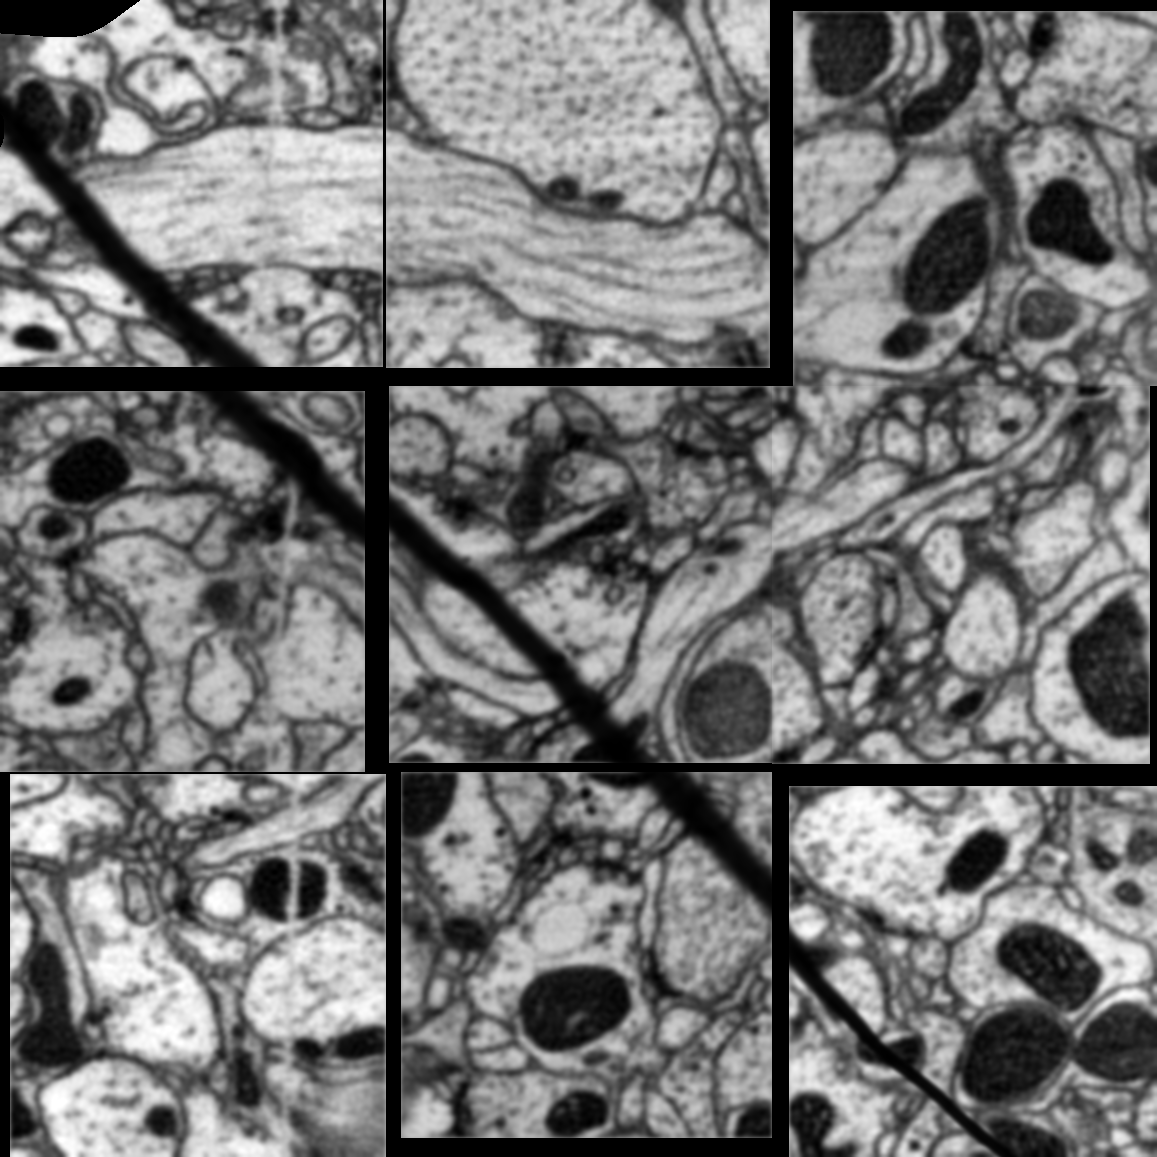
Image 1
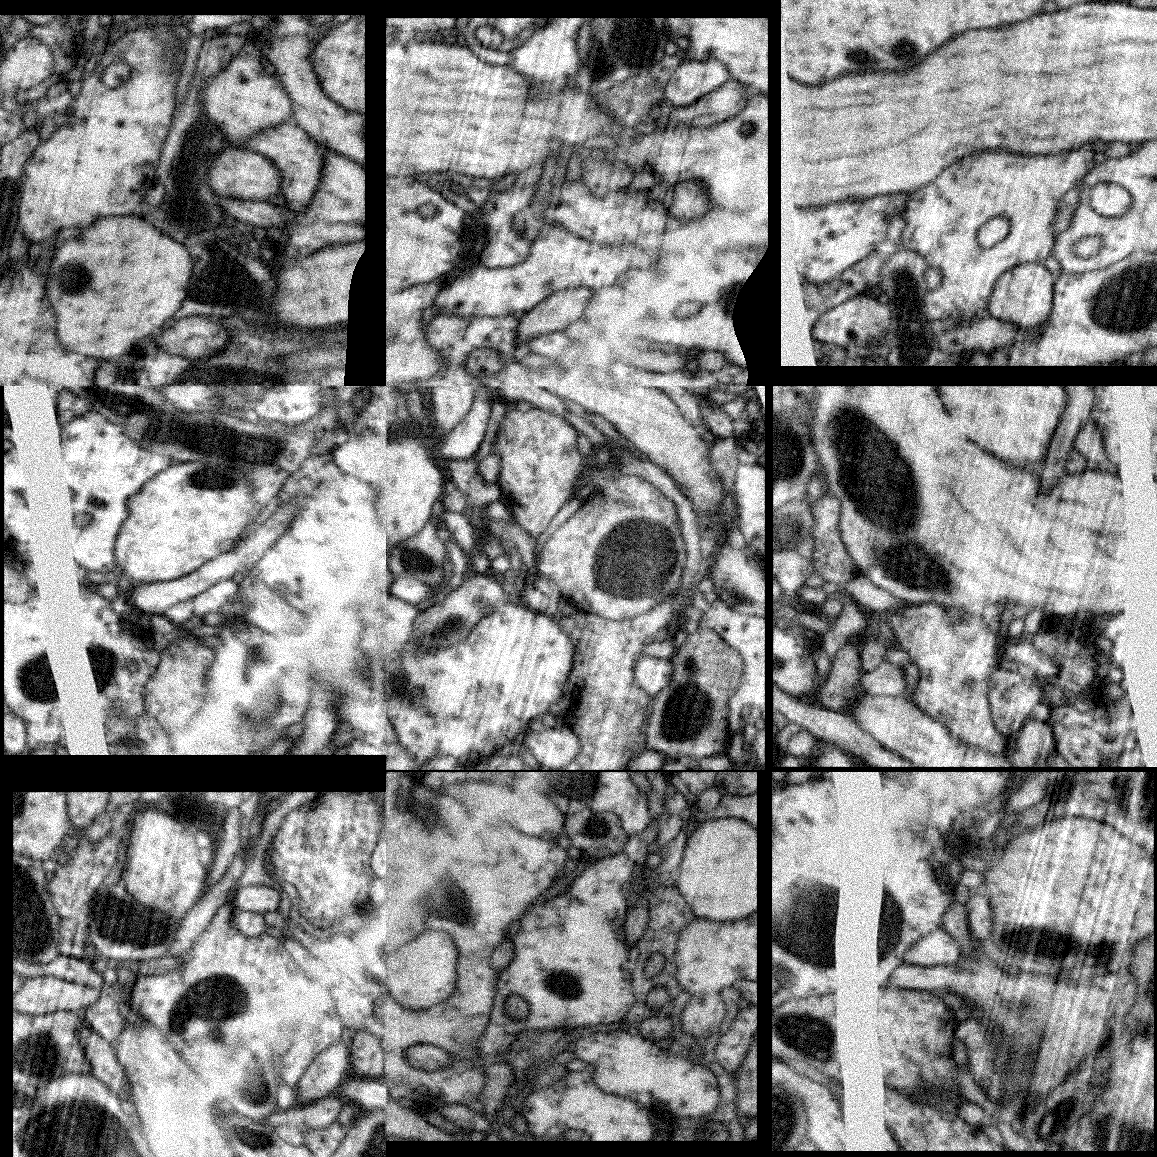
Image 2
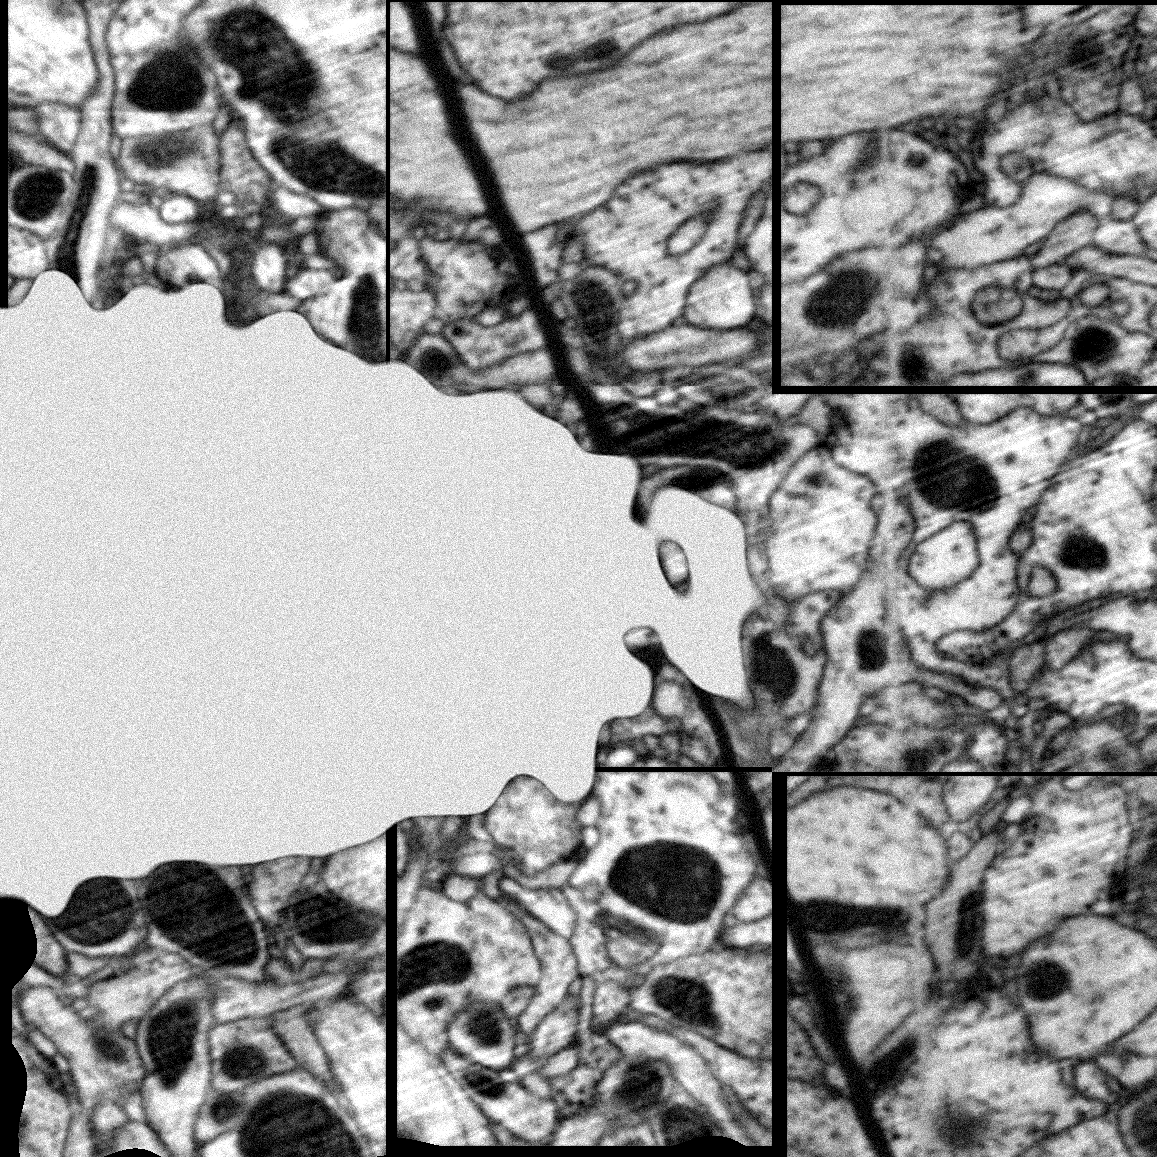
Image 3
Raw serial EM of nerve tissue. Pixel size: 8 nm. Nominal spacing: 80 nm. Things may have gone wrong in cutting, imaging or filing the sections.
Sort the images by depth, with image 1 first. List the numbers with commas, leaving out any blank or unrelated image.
1, 2, 3

